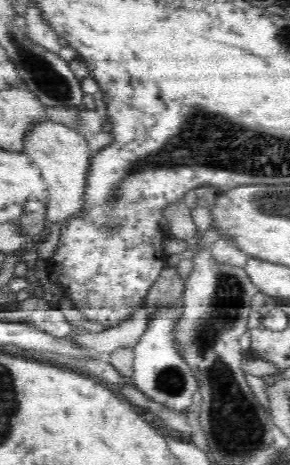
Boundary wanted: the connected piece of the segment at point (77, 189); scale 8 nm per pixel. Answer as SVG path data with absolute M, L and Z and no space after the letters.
M45 118L29 126L29 130L25 130L22 152L31 163L35 163L37 168L41 169L41 180L45 182L49 192L49 202L46 206L47 222L61 225L73 218L73 214L77 214L85 202L85 176L89 172L89 162L93 154L89 150L87 139L79 131Z

